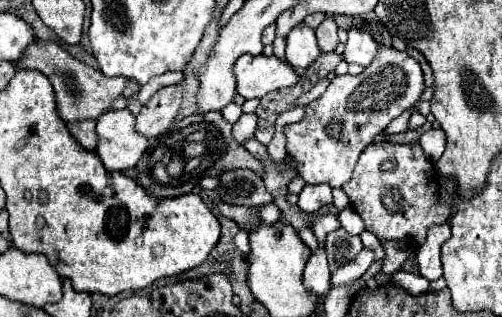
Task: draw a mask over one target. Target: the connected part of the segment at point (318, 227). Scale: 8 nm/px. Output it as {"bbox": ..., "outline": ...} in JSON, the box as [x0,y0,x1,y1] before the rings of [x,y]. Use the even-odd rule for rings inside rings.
{"bbox":[312,214,340,246],"outline":[[[328,214],[320,216],[312,226],[314,235],[317,238],[319,244],[325,246],[325,241],[328,233],[338,229],[340,223],[335,215]]]}

